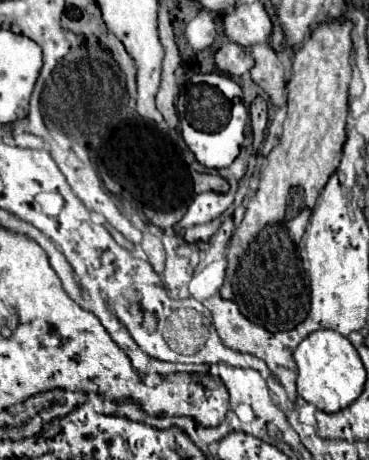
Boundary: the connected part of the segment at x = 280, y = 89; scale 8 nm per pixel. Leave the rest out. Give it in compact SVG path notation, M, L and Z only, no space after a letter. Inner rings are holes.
M255 44L251 48L251 56L255 60L255 66L251 68L253 82L267 92L273 106L283 106L287 102L285 76L283 64L277 58L275 50L269 44Z

